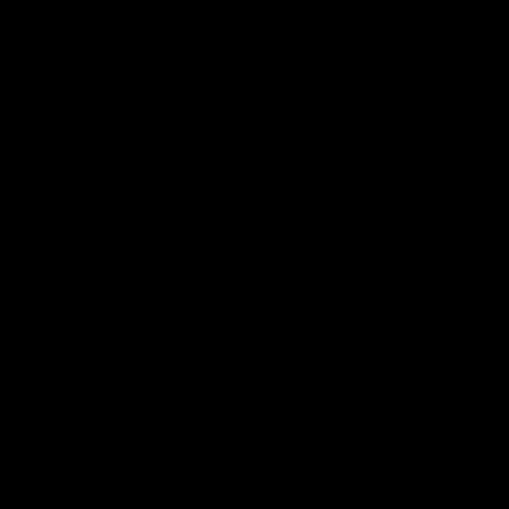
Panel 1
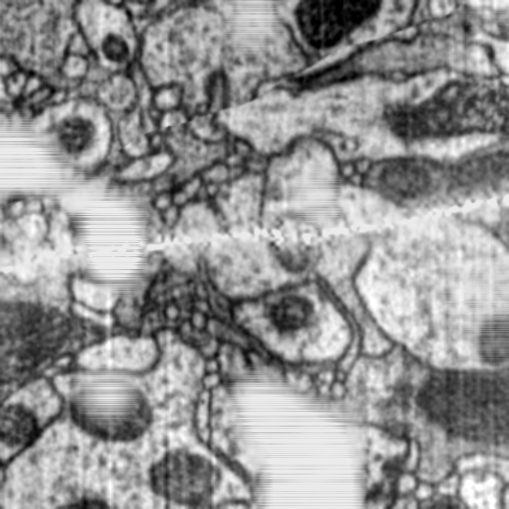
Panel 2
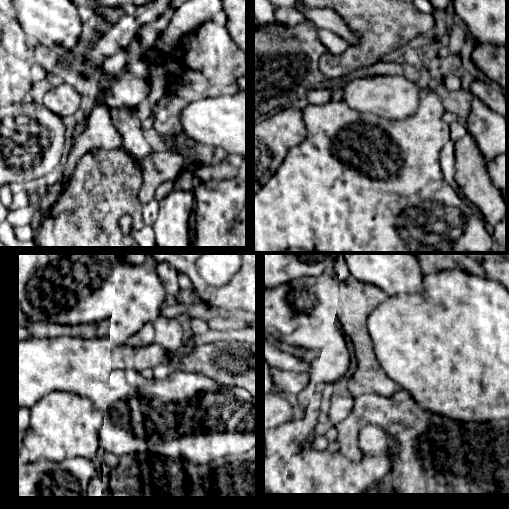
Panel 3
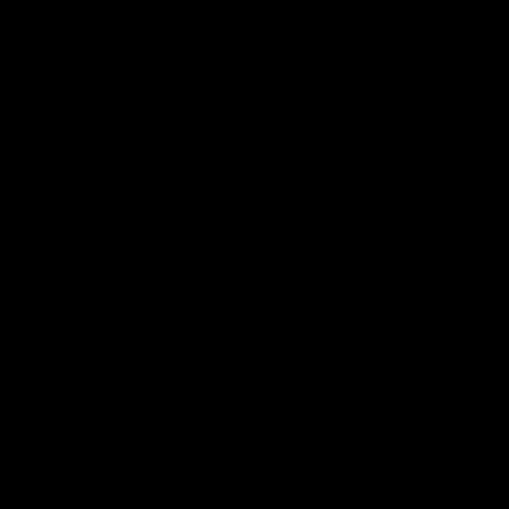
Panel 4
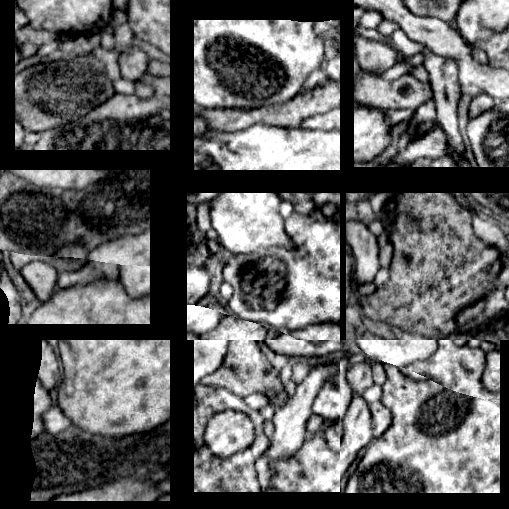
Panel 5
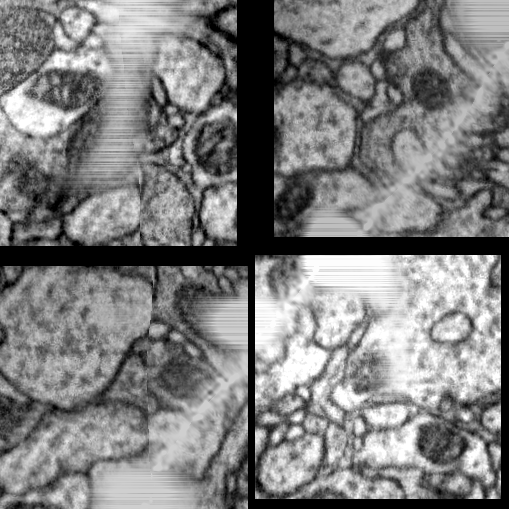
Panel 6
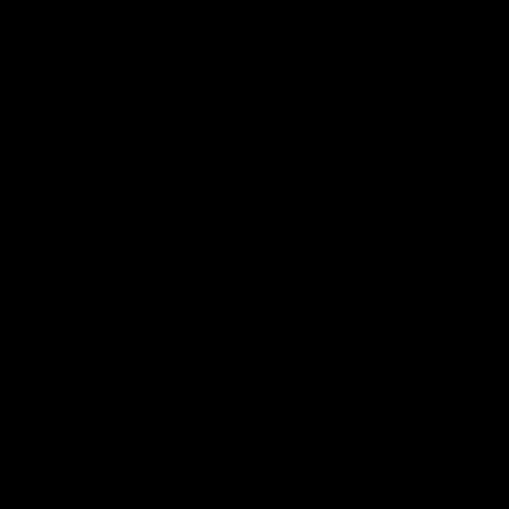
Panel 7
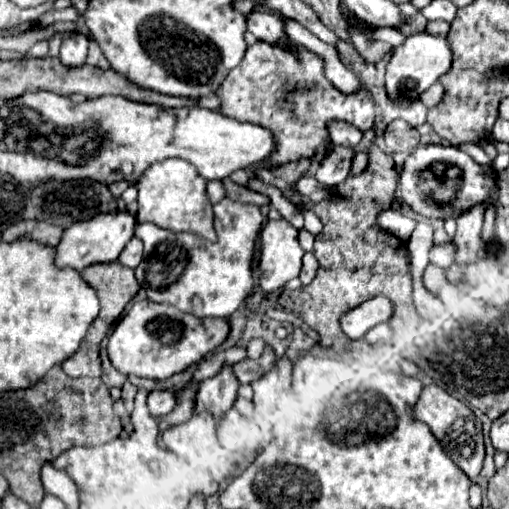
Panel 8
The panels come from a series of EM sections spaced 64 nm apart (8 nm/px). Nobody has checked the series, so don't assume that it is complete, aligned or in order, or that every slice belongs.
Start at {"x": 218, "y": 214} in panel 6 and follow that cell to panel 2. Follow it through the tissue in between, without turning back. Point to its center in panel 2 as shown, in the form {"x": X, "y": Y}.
{"x": 300, "y": 326}

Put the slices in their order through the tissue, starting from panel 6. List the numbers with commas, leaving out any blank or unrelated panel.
6, 5, 3, 8, 2

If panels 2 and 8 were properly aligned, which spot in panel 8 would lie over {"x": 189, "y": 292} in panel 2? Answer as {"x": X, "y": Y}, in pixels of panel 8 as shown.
{"x": 266, "y": 312}

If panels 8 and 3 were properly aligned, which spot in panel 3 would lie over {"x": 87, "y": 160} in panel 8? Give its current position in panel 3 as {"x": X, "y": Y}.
{"x": 143, "y": 435}

